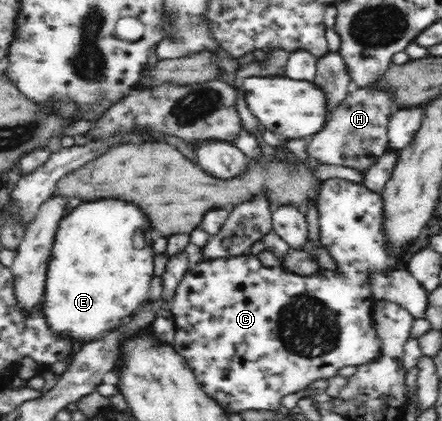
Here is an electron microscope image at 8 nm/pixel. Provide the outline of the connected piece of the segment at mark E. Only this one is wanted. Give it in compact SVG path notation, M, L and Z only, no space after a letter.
M97 200L83 203L72 211L62 217L55 234L46 273L42 316L53 335L73 344L94 342L116 330L147 299L151 279L154 277L155 253L151 244L155 233L139 209L123 201Z

